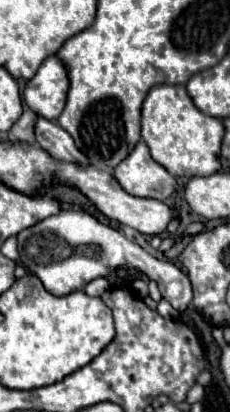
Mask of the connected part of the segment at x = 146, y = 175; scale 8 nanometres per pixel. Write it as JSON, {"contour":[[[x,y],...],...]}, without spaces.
{"contour":[[[138,142],[136,148],[116,166],[114,178],[128,194],[138,198],[166,200],[176,192],[176,180],[166,168],[152,160],[144,142]]]}

